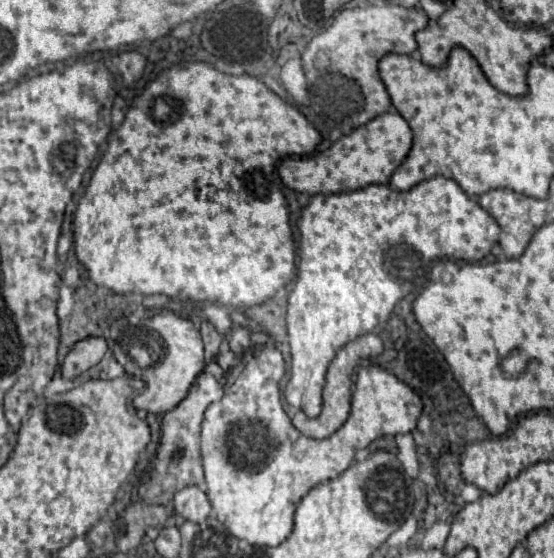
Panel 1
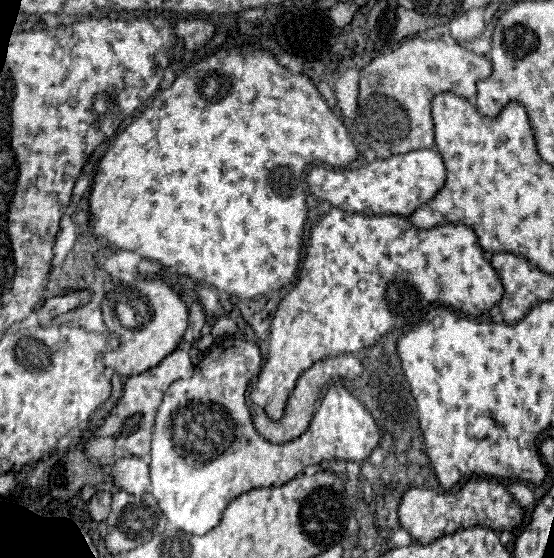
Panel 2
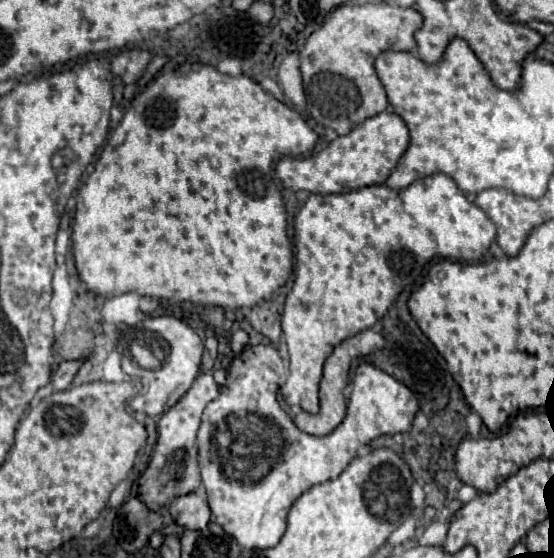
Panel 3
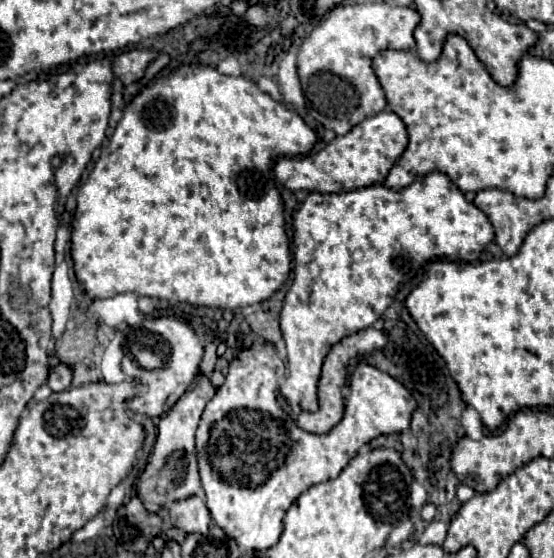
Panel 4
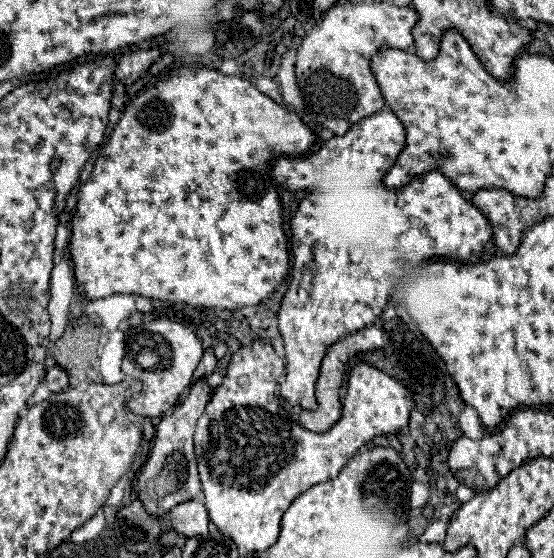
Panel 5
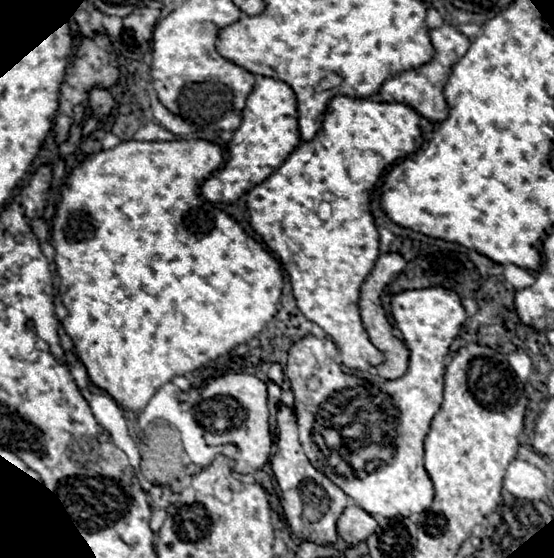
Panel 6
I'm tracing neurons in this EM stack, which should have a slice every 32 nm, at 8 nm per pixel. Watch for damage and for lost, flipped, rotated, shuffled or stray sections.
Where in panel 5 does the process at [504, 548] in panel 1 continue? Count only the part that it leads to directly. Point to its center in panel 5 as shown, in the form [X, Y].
[494, 520]

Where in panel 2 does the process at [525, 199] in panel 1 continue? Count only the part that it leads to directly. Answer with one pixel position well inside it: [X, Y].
[524, 286]

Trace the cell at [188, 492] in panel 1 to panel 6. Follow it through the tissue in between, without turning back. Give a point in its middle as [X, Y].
[356, 526]

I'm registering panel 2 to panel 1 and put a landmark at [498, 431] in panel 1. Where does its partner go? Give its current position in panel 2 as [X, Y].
[447, 486]

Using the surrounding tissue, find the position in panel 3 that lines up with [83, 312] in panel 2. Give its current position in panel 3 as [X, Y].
[100, 365]

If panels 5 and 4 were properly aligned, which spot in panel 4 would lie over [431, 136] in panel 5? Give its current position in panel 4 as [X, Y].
[431, 136]

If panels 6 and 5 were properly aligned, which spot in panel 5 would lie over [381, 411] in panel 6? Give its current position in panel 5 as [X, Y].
[279, 447]

